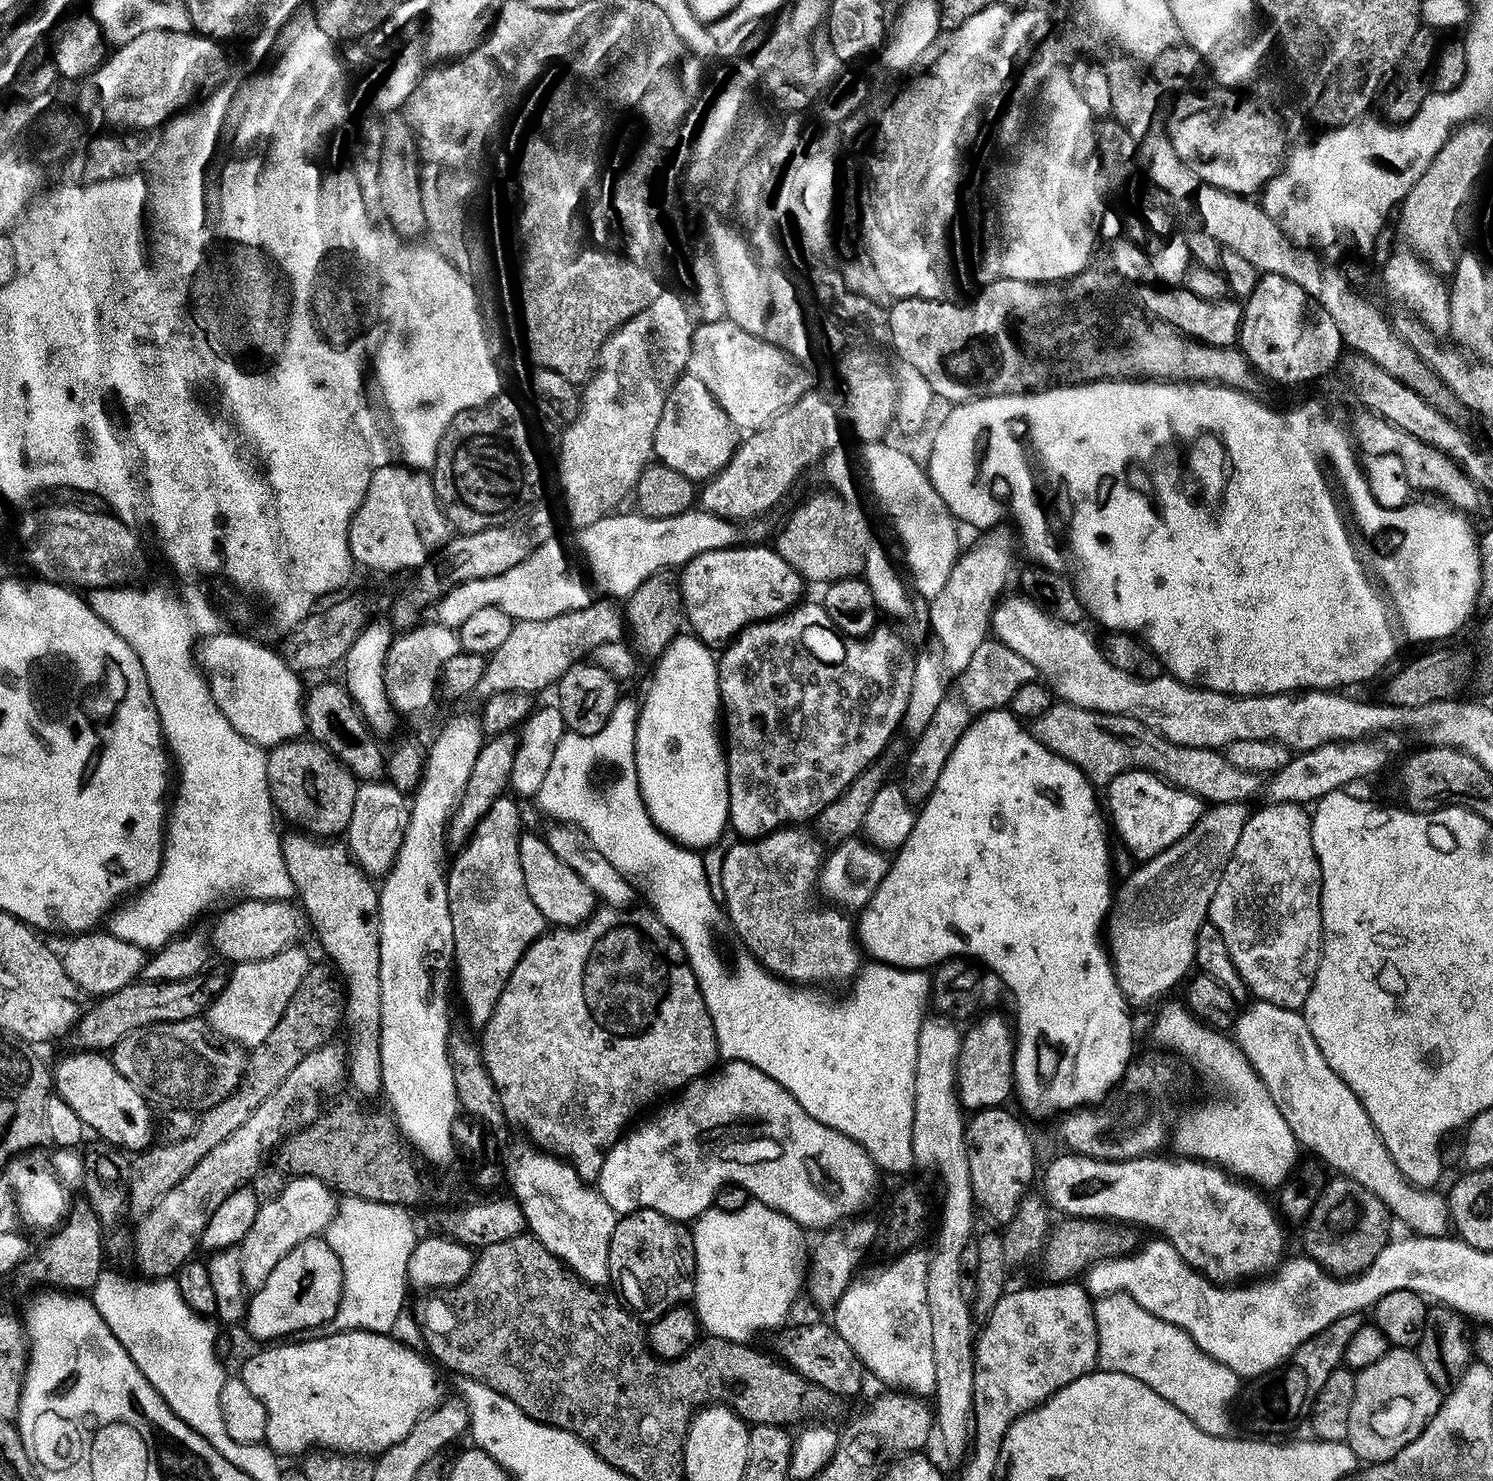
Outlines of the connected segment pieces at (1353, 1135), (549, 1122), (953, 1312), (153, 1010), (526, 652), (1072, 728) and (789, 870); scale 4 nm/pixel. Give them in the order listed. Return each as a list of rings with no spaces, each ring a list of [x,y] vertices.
[[[1256,1000],[1251,1004],[1253,1005],[1245,1011],[1243,1009],[1236,1017],[1234,1039],[1266,1086],[1270,1098],[1274,1098],[1282,1118],[1286,1118],[1290,1130],[1296,1135],[1297,1145],[1304,1147],[1305,1144],[1313,1152],[1313,1157],[1323,1161],[1331,1171],[1333,1168],[1333,1173],[1347,1176],[1349,1180],[1366,1186],[1366,1190],[1376,1195],[1386,1205],[1389,1213],[1395,1219],[1397,1216],[1415,1235],[1447,1235],[1451,1225],[1447,1197],[1442,1192],[1426,1189],[1429,1187],[1411,1184],[1402,1170],[1398,1170],[1394,1158],[1390,1158],[1374,1122],[1370,1122],[1354,1090],[1350,1090],[1350,1086],[1346,1086],[1346,1082],[1342,1082],[1342,1078],[1338,1078],[1338,1074],[1330,1070],[1326,1058],[1322,1058],[1322,1050],[1318,1050],[1318,1042],[1314,1042],[1314,1034],[1310,1034],[1310,1026],[1304,1021],[1303,1015],[1297,1009],[1274,1006],[1273,1003],[1264,1001]]]
[[[600,906],[584,923],[575,926],[556,926],[538,937],[514,966],[489,1020],[479,1033],[480,1038],[478,1037],[481,1058],[501,1098],[503,1119],[508,1124],[510,1122],[524,1128],[525,1134],[529,1136],[525,1137],[539,1151],[566,1158],[572,1169],[586,1182],[599,1181],[606,1154],[620,1141],[620,1137],[625,1135],[626,1129],[637,1119],[635,1116],[647,1104],[654,1103],[659,1096],[664,1096],[675,1088],[683,1089],[693,1080],[705,1075],[713,1067],[711,1064],[718,1060],[714,1022],[707,1012],[706,1003],[699,992],[698,982],[695,981],[694,971],[687,962],[683,946],[659,920],[651,907],[628,907]]]
[[[929,1015],[924,1024],[920,1027],[918,1034],[918,1062],[916,1063],[916,1077],[914,1078],[914,1126],[912,1127],[912,1162],[917,1169],[924,1172],[933,1172],[940,1179],[940,1188],[944,1191],[944,1197],[940,1200],[940,1225],[936,1228],[936,1249],[928,1260],[928,1281],[926,1282],[926,1294],[928,1295],[928,1305],[930,1306],[930,1320],[932,1326],[932,1337],[934,1338],[934,1374],[936,1375],[936,1391],[934,1393],[934,1424],[938,1429],[938,1436],[944,1439],[944,1448],[952,1456],[963,1457],[969,1451],[970,1441],[974,1436],[974,1425],[972,1423],[972,1399],[974,1398],[974,1374],[976,1373],[976,1354],[974,1351],[974,1323],[972,1321],[970,1300],[963,1296],[960,1278],[959,1262],[962,1259],[962,1250],[973,1239],[972,1234],[972,1208],[974,1201],[972,1198],[972,1183],[970,1182],[970,1166],[968,1165],[968,1150],[964,1146],[964,1129],[966,1127],[966,1116],[960,1106],[960,1099],[956,1097],[956,1059],[960,1053],[960,1042],[962,1039],[961,1029],[956,1029],[957,1025],[951,1019],[943,1015]]]
[[[199,975],[190,980],[175,980],[162,982],[161,980],[137,979],[135,982],[122,986],[122,990],[114,990],[114,994],[99,997],[92,1009],[85,1011],[77,1020],[74,1027],[76,1034],[75,1047],[80,1050],[108,1050],[113,1044],[119,1042],[123,1036],[130,1034],[138,1028],[145,1028],[150,1024],[169,1024],[179,1020],[194,1020],[201,1014],[207,1013],[208,1005],[215,1000],[216,995],[224,989],[225,977]]]
[[[597,598],[593,604],[582,610],[570,610],[558,614],[554,618],[545,620],[518,620],[515,621],[506,637],[506,642],[494,649],[487,657],[482,678],[476,684],[476,692],[487,698],[499,692],[527,692],[537,694],[543,688],[551,689],[571,664],[577,663],[580,656],[590,652],[594,647],[604,642],[616,642],[625,635],[626,625],[624,614],[619,603],[608,598]]]
[[[1056,702],[1038,719],[1031,721],[1030,731],[1038,742],[1042,742],[1042,746],[1066,758],[1096,786],[1107,786],[1119,772],[1153,772],[1171,788],[1186,790],[1209,805],[1243,804],[1251,801],[1251,796],[1262,788],[1262,780],[1257,773],[1230,766],[1223,751],[1178,746],[1178,742],[1162,738],[1129,716],[1115,716],[1109,712],[1095,712]]]
[[[785,826],[783,828],[776,829],[775,832],[767,832],[765,836],[757,836],[755,838],[744,838],[731,849],[730,847],[724,853],[724,861],[722,862],[722,874],[720,882],[719,895],[722,897],[722,908],[726,913],[726,920],[729,924],[732,923],[732,928],[736,931],[736,936],[745,944],[743,946],[746,952],[754,957],[766,971],[771,972],[774,976],[779,977],[785,982],[791,982],[793,985],[801,986],[822,986],[820,984],[840,984],[843,980],[846,982],[851,981],[853,977],[860,972],[862,968],[862,961],[860,962],[860,956],[862,957],[862,949],[856,938],[856,930],[853,921],[847,920],[845,913],[841,909],[835,906],[825,906],[820,904],[804,904],[804,895],[813,892],[813,886],[817,883],[820,866],[822,863],[822,848],[821,841],[817,839],[811,831],[807,832],[807,827],[804,826]]]

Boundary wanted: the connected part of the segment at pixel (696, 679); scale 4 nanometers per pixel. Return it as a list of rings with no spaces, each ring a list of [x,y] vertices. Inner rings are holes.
[[[677,634],[655,661],[652,681],[636,717],[636,778],[649,818],[669,839],[685,848],[704,850],[715,845],[728,824],[728,762],[718,731],[720,674],[713,649],[695,635]]]

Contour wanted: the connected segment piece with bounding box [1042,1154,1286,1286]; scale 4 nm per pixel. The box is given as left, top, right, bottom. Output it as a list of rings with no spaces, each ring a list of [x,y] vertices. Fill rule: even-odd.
[[[1056,1154],[1045,1168],[1043,1165],[1042,1196],[1055,1211],[1065,1212],[1065,1217],[1122,1220],[1153,1228],[1153,1233],[1162,1234],[1176,1247],[1191,1268],[1221,1286],[1263,1277],[1285,1259],[1285,1225],[1277,1209],[1268,1205],[1267,1195],[1211,1162],[1195,1158],[1163,1160],[1160,1154],[1133,1160],[1064,1155],[1068,1156]]]

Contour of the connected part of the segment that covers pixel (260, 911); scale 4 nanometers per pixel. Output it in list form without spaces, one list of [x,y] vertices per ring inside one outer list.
[[[241,899],[241,904],[224,912],[212,928],[210,944],[220,956],[232,960],[233,965],[258,962],[299,945],[306,932],[306,917],[295,903],[286,900]]]

